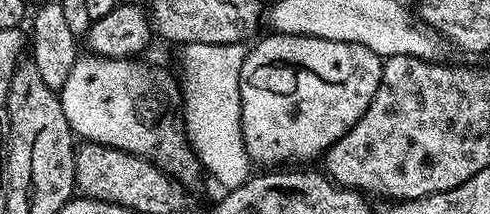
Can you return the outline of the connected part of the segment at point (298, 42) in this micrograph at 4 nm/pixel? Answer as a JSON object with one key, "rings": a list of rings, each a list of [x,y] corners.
{"rings":[[[283,35],[262,39],[251,55],[244,59],[244,95],[247,100],[262,99],[262,115],[274,119],[274,127],[254,124],[250,113],[243,114],[242,136],[246,152],[258,163],[290,163],[293,159],[314,159],[329,151],[337,139],[345,135],[360,121],[360,117],[373,101],[382,80],[383,60],[367,47],[353,45],[320,45],[319,40],[303,35]]]}

